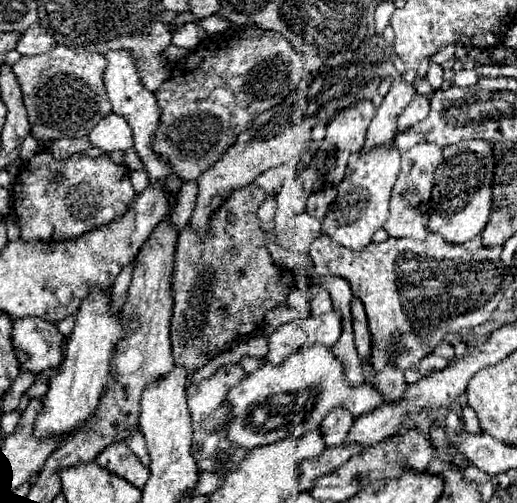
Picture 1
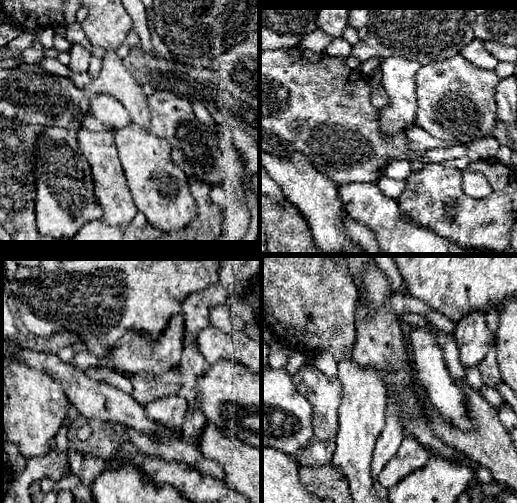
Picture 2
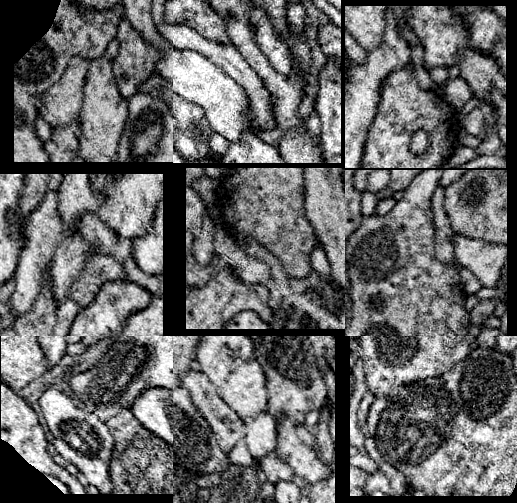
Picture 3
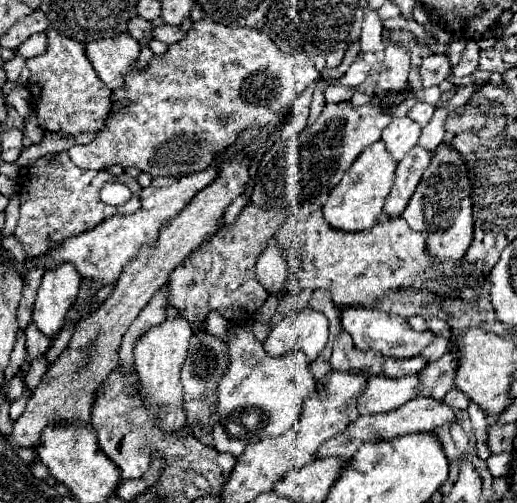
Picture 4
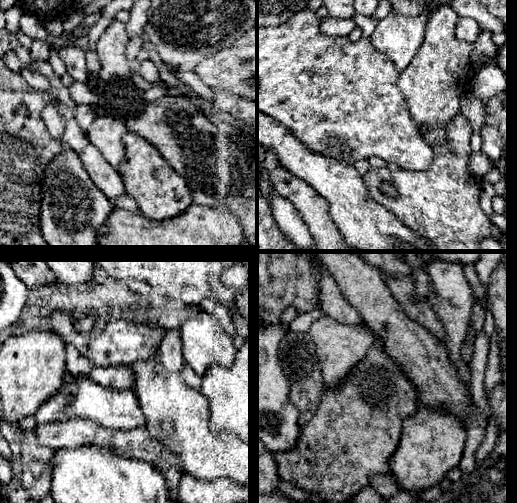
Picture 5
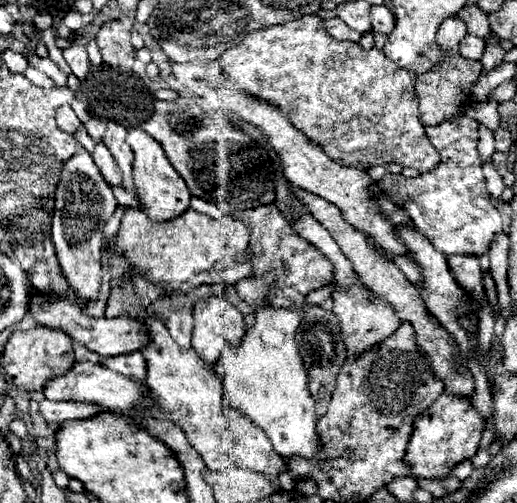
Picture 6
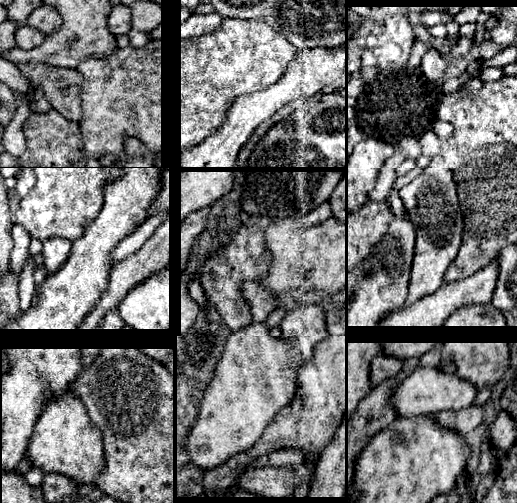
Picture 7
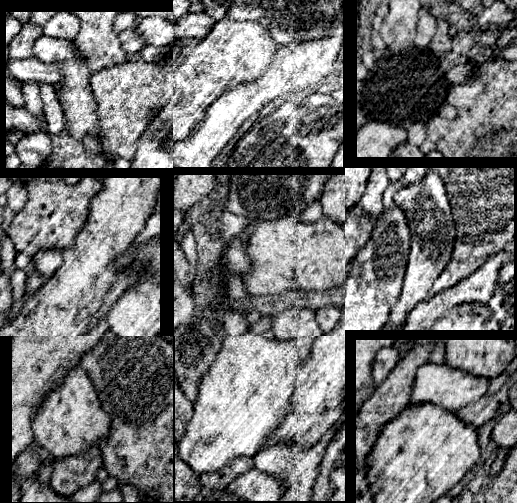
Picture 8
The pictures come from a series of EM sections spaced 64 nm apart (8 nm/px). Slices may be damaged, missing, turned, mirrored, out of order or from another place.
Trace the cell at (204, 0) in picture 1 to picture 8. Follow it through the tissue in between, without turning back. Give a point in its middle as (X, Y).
(156, 32)

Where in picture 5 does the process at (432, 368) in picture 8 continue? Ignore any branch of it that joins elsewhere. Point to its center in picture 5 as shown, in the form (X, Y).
(119, 410)

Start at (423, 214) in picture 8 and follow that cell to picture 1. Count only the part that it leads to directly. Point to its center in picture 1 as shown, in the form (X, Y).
(462, 190)

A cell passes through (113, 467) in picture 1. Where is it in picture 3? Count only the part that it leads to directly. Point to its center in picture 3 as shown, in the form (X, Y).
(192, 10)

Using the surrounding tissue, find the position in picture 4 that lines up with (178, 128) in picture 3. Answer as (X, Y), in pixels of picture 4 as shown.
(214, 382)

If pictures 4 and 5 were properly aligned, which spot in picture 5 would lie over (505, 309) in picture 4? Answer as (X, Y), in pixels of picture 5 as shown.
(7, 314)

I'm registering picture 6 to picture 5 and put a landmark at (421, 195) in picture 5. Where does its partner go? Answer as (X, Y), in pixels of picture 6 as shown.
(434, 195)

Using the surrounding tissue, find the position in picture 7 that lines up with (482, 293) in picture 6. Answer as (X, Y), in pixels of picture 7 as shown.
(41, 281)

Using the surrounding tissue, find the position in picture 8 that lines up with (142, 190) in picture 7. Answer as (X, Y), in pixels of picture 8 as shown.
(132, 207)

